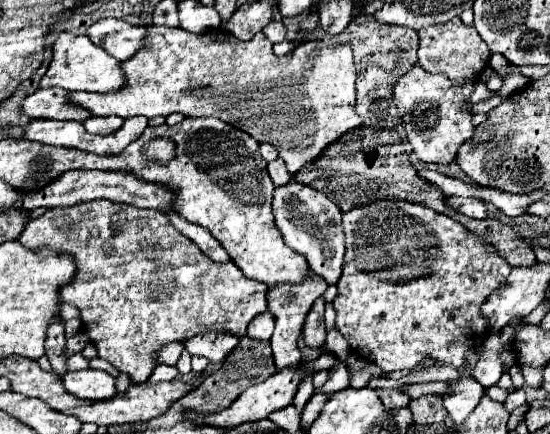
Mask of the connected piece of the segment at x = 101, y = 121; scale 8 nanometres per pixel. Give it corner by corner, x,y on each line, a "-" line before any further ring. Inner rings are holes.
88,117
82,125
86,127
88,133
96,133
96,135
110,135
114,131
118,131
122,127
122,119
120,117

